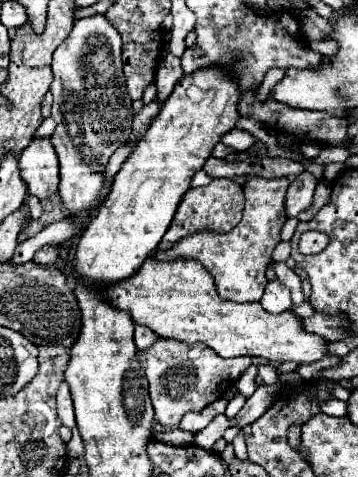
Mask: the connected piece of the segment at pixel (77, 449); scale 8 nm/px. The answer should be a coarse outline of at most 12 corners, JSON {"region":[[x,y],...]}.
{"region":[[72,429],[68,457],[82,457],[84,443],[78,429]]}

